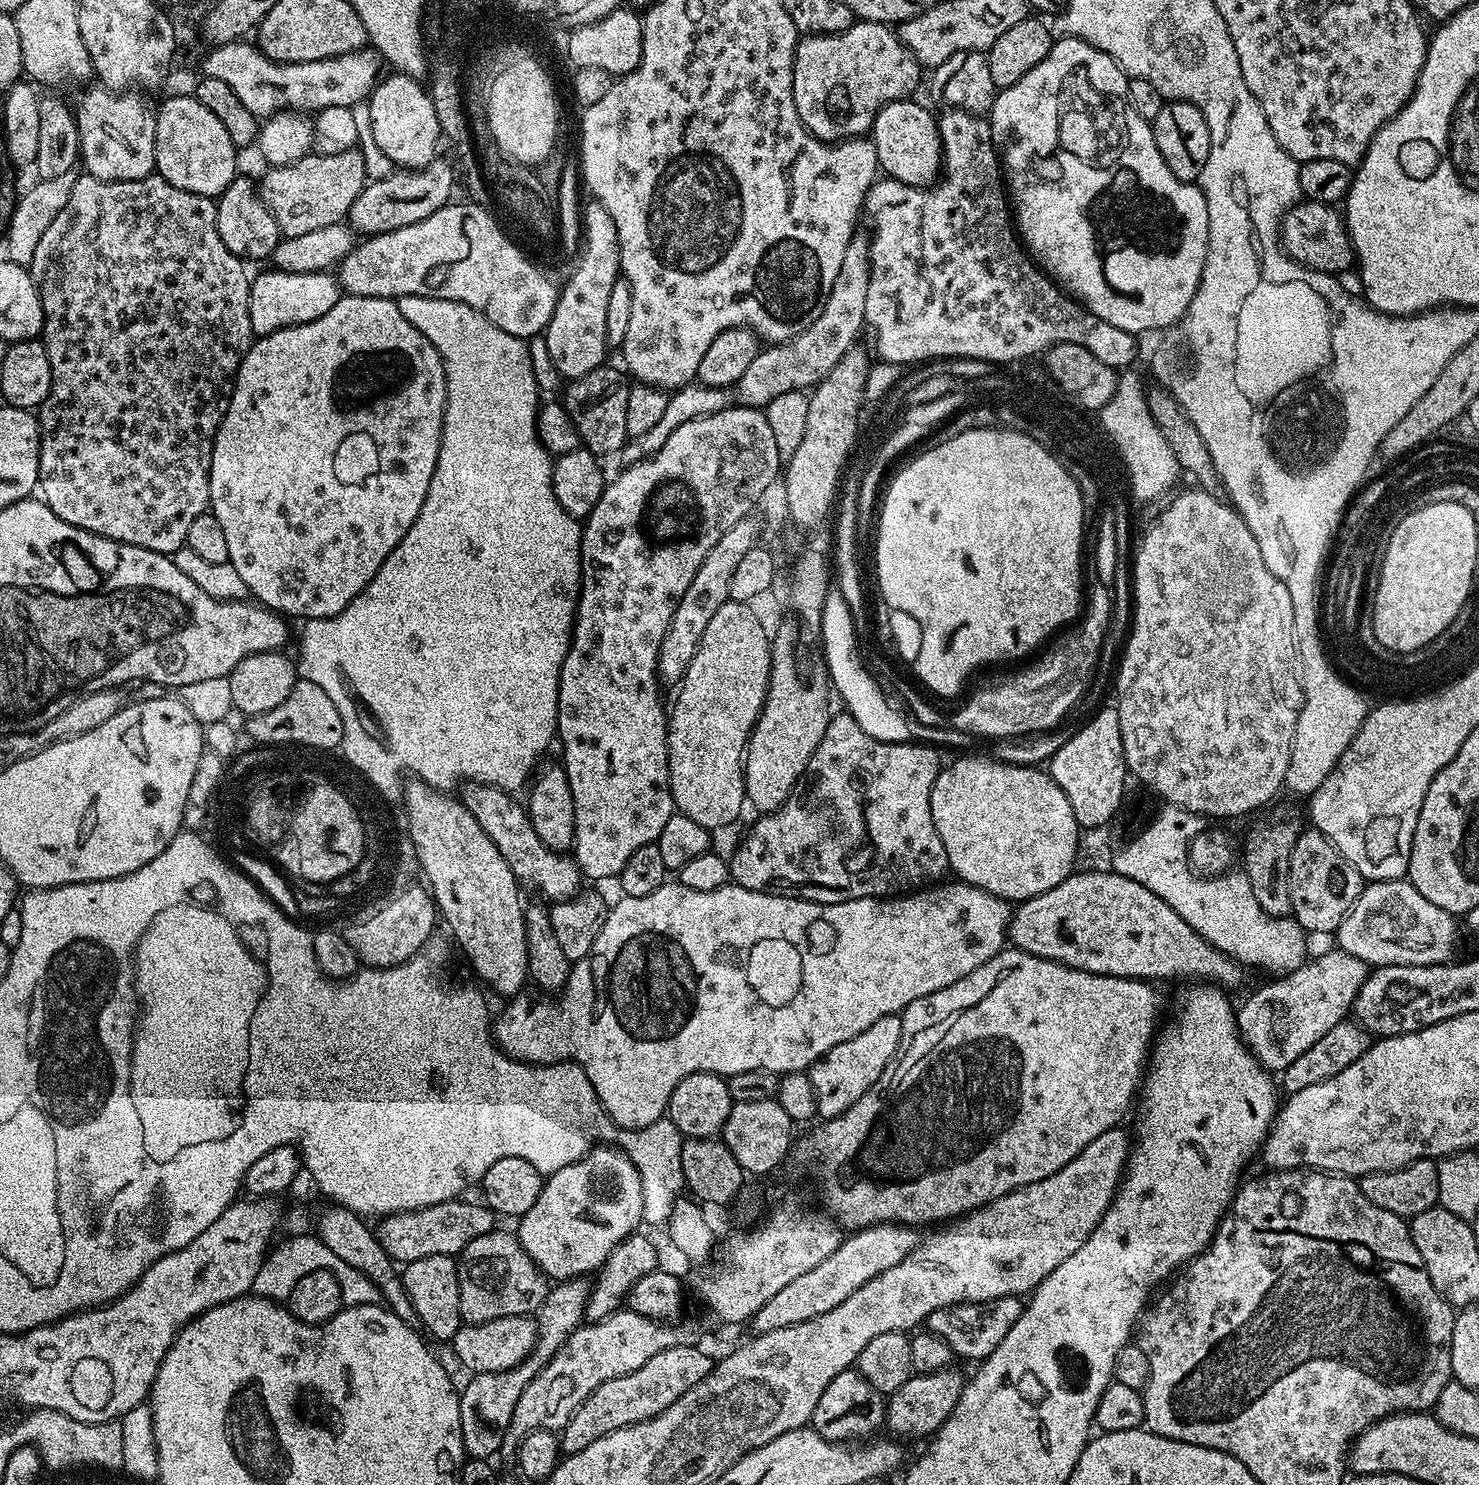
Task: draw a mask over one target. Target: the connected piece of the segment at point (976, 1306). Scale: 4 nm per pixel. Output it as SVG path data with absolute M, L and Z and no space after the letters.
M1007 1296L1006 1298L994 1298L986 1302L974 1302L973 1304L955 1304L949 1308L939 1308L928 1315L926 1321L927 1331L933 1332L946 1346L950 1346L953 1357L979 1362L984 1360L1010 1334L1010 1326L1018 1322L1018 1318L1024 1312L1025 1301L1019 1296Z

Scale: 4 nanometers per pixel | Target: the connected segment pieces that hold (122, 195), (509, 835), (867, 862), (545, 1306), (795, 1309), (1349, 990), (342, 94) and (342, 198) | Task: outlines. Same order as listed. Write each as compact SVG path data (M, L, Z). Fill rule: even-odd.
M83 174L78 178L74 190L71 191L71 195L66 201L66 206L62 210L58 210L57 217L46 227L46 232L39 239L30 265L32 278L36 282L36 289L40 291L40 301L44 311L42 343L46 354L50 358L50 366L52 367L50 394L46 394L46 398L41 402L38 409L38 419L40 421L40 457L38 458L38 478L40 482L38 492L44 503L50 506L50 510L54 510L54 514L58 514L58 518L62 518L79 528L85 528L96 536L105 536L111 540L116 540L119 544L133 544L134 546L142 546L146 550L154 550L165 554L174 554L180 548L185 547L190 522L194 522L194 518L198 518L198 514L209 511L212 443L216 441L216 432L220 428L222 418L228 409L228 403L232 397L232 388L236 385L238 370L254 343L252 327L250 326L250 272L247 272L244 267L246 267L245 261L234 255L230 250L226 250L226 242L222 242L222 238L218 234L216 200L213 197L182 190L178 186L163 180L159 174L153 174L141 180L99 180L87 174Z
M468 780L458 788L458 798L468 807L470 814L478 818L478 826L490 834L490 842L498 846L498 854L506 858L506 866L514 870L517 880L525 889L533 888L537 897L548 902L569 900L581 891L582 873L576 867L575 859L571 855L561 855L550 850L538 834L534 834L534 826L530 822L525 805L516 801L517 797L503 788L496 788L493 784L479 784L477 780Z
M840 710L833 715L826 726L826 734L822 734L822 742L818 742L818 750L810 758L806 770L789 794L788 800L776 812L765 812L752 824L752 829L744 836L740 849L730 856L730 876L741 888L751 892L765 892L775 896L793 896L799 900L809 900L815 904L837 904L850 902L854 898L891 898L897 894L907 894L923 890L945 879L944 872L949 871L946 858L946 846L942 846L942 838L938 838L938 830L934 826L934 818L930 814L930 794L934 790L934 782L942 767L937 749L931 743L878 741L866 734L858 722Z
M573 1278L561 1280L549 1287L548 1297L535 1313L536 1341L534 1350L518 1366L501 1372L478 1372L469 1375L460 1393L460 1417L462 1418L462 1442L464 1451L473 1460L491 1461L504 1445L504 1431L510 1426L510 1418L514 1418L514 1406L518 1406L518 1398L522 1398L522 1390L530 1386L530 1382L554 1358L554 1354L566 1342L570 1333L585 1323L584 1308L588 1305L590 1284L587 1279Z
M875 1224L845 1235L840 1241L838 1250L829 1254L814 1270L806 1270L794 1278L783 1290L778 1290L762 1310L755 1312L750 1321L753 1333L782 1330L782 1326L794 1326L798 1322L810 1322L810 1318L818 1318L818 1314L826 1314L826 1310L834 1310L841 1302L846 1302L854 1290L866 1286L870 1278L878 1278L882 1270L890 1270L890 1266L898 1266L902 1258L906 1258L916 1249L922 1236L915 1227L906 1224Z
M1337 946L1332 950L1333 952L1324 952L1321 956L1313 955L1292 972L1269 979L1272 980L1269 984L1264 984L1257 992L1250 993L1245 998L1244 1005L1239 1005L1236 1024L1240 1027L1240 1038L1256 1055L1256 1061L1273 1074L1283 1073L1284 1069L1290 1066L1290 1062L1294 1062L1294 1058L1306 1054L1306 1050L1310 1050L1310 1046L1314 1046L1318 1038L1323 1038L1332 1027L1338 1026L1338 1022L1346 1019L1351 1013L1354 998L1358 998L1358 990L1362 990L1362 984L1366 982L1369 965Z
M235 40L229 44L217 44L209 47L207 51L208 53L204 56L203 75L219 78L221 82L226 82L226 86L230 86L230 90L234 90L234 94L238 94L242 106L246 106L246 110L250 110L250 114L254 114L257 118L269 118L279 112L315 114L322 111L324 107L330 106L352 109L356 104L367 101L382 76L382 71L380 72L381 57L368 46L361 48L358 52L342 54L334 58L322 58L318 62L302 62L301 64L279 64L276 60L267 60L255 43L244 40Z
M355 147L340 154L307 154L298 161L272 166L267 170L258 184L260 196L268 205L284 238L341 223L368 181L363 154Z

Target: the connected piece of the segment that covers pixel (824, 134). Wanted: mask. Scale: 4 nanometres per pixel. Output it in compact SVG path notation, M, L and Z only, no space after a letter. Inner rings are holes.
M857 19L849 28L841 32L830 32L818 36L805 35L797 43L792 73L794 74L794 106L798 110L798 118L802 118L802 122L806 126L806 130L810 130L810 134L814 134L819 140L839 142L841 140L854 140L867 137L872 131L874 118L878 114L878 110L882 110L882 106L886 106L895 100L907 100L915 93L912 91L920 84L922 69L920 63L912 57L908 47L900 40L899 35L889 25Z

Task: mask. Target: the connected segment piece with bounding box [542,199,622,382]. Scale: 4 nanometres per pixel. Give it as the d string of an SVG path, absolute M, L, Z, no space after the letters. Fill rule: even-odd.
M589 199L583 205L582 211L580 213L580 227L582 229L582 247L579 249L578 258L580 261L576 264L576 269L573 270L572 273L568 276L568 281L565 282L564 288L559 289L556 305L554 306L554 314L550 318L550 322L548 323L547 328L544 329L542 333L542 341L544 340L544 348L548 351L548 360L553 364L554 367L557 368L558 371L561 372L562 375L565 376L565 381L571 382L577 380L578 378L582 378L586 374L590 374L590 370L594 370L595 368L601 367L605 363L604 355L610 352L608 347L608 339L606 338L606 309L608 309L608 305L610 303L610 290L614 290L614 282L616 279L621 277L620 270L620 247L618 246L618 226L614 226L614 218L610 218L610 210L606 210L606 206L602 206L602 202L598 202L597 200Z

